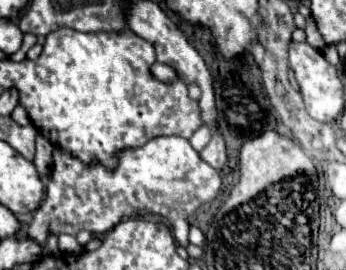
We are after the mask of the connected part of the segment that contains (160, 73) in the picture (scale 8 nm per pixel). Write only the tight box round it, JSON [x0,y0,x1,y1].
[150,62,176,84]

